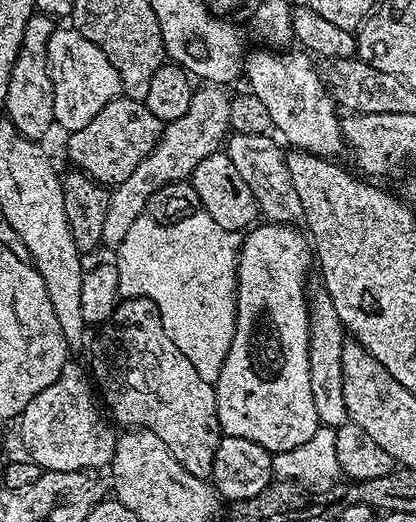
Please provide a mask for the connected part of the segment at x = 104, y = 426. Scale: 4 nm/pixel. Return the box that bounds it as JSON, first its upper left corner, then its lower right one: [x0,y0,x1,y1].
[22,363,118,473]

